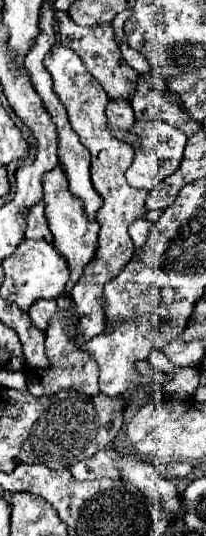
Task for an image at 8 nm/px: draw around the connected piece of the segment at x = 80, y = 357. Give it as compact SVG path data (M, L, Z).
M54 46L50 56L46 56L46 68L52 76L52 90L58 96L58 100L64 104L68 112L68 120L74 128L74 132L80 136L80 142L90 150L92 154L92 184L96 192L102 196L104 204L100 206L96 214L96 222L100 224L100 234L98 234L98 252L94 260L84 268L82 280L72 288L70 298L72 298L72 308L58 312L48 328L46 328L46 356L50 356L50 366L46 370L38 368L28 368L26 370L26 386L28 392L36 398L40 396L50 396L60 390L76 390L88 396L96 396L99 390L99 368L95 360L80 350L76 346L78 336L84 336L86 340L98 336L98 332L104 330L104 302L102 302L102 290L104 284L110 282L134 256L136 248L132 244L132 238L128 236L128 226L142 218L146 212L146 190L136 190L132 188L124 172L132 164L134 148L108 130L108 120L104 114L104 108L108 104L108 96L104 88L86 72L86 66L82 60L76 56L76 52L70 52L64 46Z

